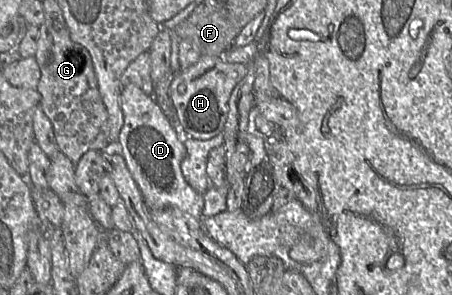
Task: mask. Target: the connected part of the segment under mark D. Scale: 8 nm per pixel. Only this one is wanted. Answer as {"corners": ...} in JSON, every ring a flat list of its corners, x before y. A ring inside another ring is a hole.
{"corners":[[135,85,123,87,120,95,120,107,123,114,123,125,118,135,120,153,124,157,128,170,140,189,146,204,150,209,177,209,200,220,205,219,202,217,204,194,195,191,186,182,182,173,181,163,186,156,184,136,178,134,172,121,164,115,152,95,145,94]]}

